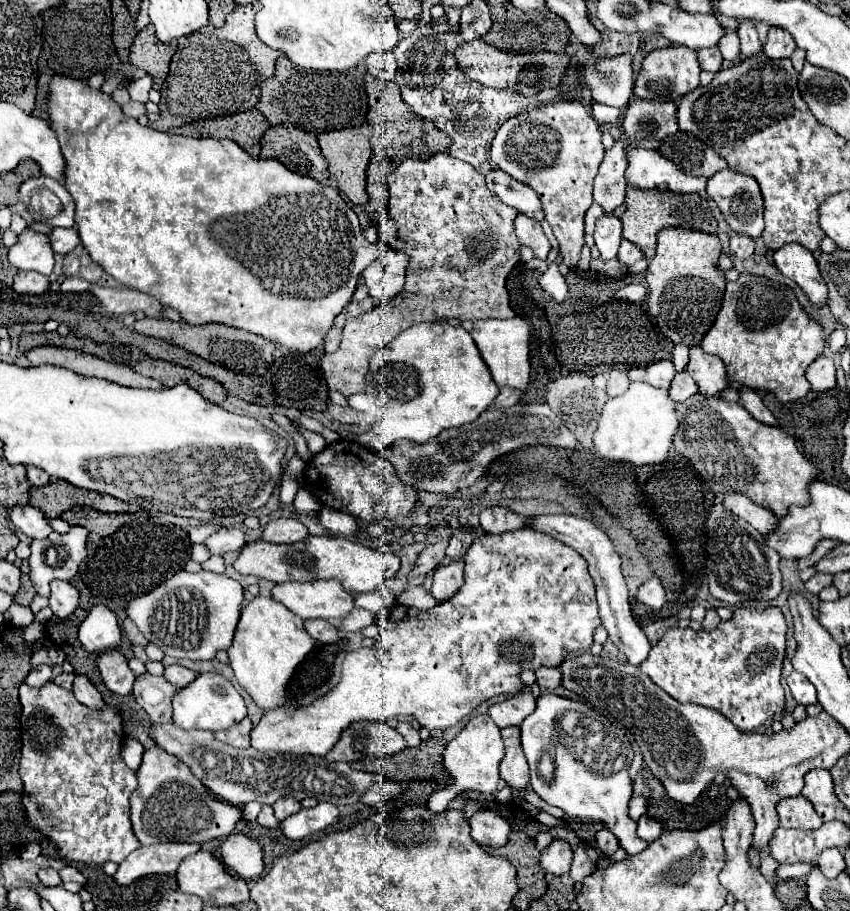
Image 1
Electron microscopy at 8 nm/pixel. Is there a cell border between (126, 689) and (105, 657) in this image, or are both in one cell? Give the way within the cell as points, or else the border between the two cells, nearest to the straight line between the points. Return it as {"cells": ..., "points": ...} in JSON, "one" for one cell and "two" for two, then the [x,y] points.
{"cells":"one","points":[[113,686]]}

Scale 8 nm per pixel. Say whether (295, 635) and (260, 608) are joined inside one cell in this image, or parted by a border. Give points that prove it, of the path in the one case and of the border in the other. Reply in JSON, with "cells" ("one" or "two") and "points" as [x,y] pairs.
{"cells":"one","points":[[275,626]]}

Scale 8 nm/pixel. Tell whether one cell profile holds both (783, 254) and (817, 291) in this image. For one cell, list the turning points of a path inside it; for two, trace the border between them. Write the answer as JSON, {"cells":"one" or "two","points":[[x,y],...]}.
{"cells":"one","points":[[800,270],[810,284]]}

